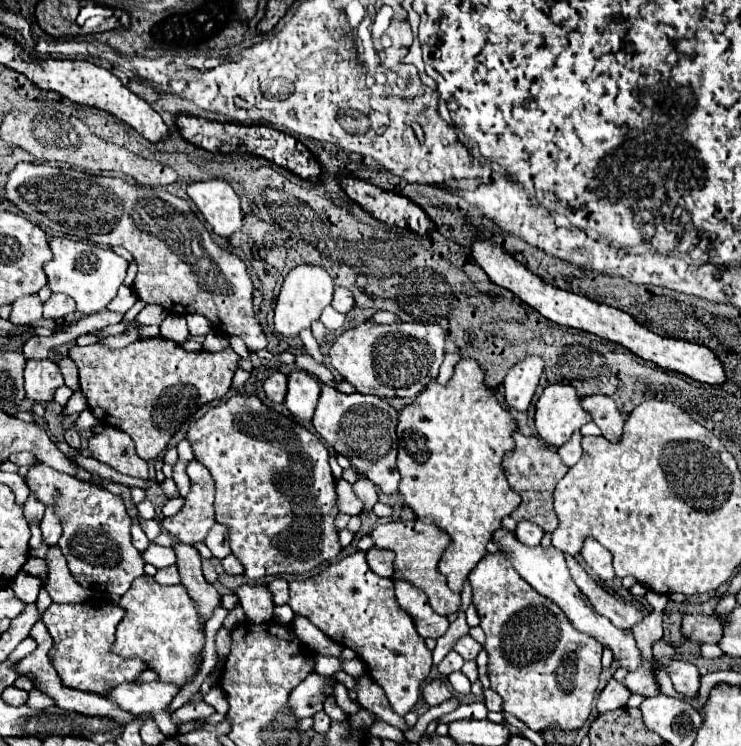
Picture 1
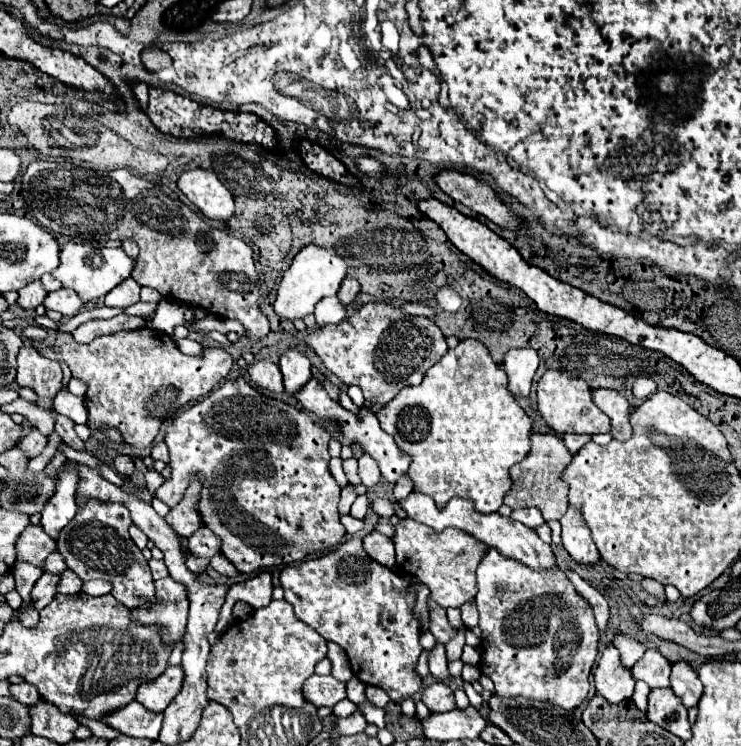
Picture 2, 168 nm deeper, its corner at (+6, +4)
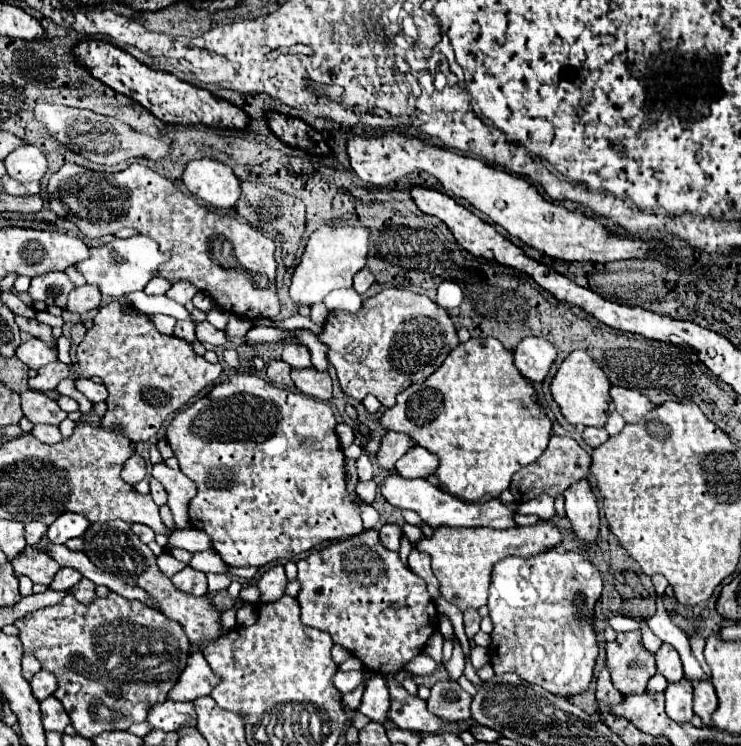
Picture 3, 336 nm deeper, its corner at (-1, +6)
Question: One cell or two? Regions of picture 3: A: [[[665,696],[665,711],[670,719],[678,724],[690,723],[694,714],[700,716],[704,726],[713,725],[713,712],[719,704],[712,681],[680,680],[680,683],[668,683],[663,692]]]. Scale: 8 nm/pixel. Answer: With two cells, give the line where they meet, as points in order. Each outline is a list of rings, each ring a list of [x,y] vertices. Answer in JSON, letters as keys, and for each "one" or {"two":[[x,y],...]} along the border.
{"A":{"two":[[692,682],[692,711],[694,713]]}}

